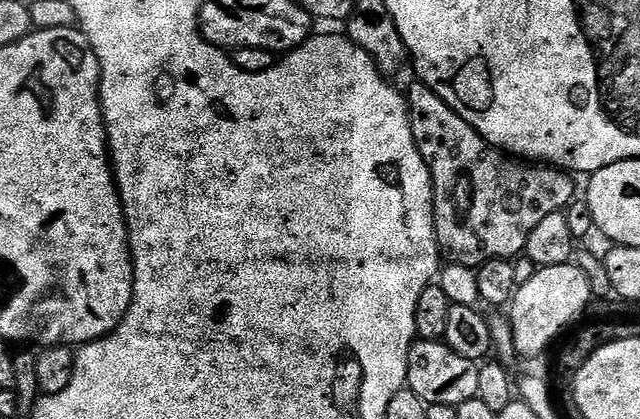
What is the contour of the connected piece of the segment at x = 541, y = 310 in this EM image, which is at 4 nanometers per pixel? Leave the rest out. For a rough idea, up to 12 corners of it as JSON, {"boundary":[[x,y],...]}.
{"boundary":[[575,263],[536,268],[506,312],[517,357],[542,355],[593,300]]}

